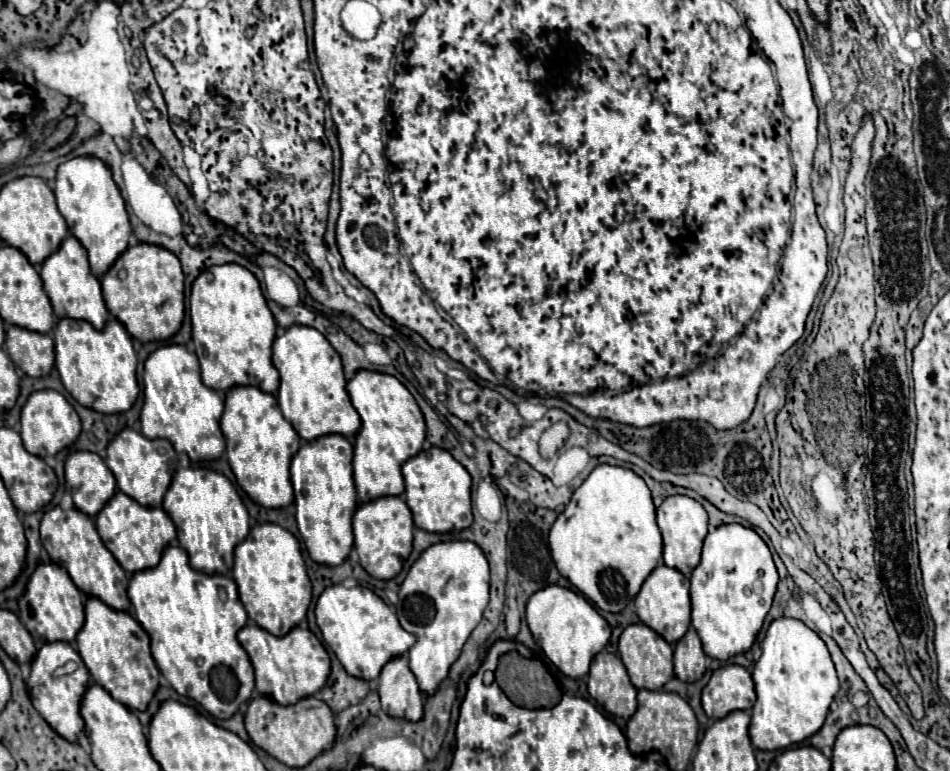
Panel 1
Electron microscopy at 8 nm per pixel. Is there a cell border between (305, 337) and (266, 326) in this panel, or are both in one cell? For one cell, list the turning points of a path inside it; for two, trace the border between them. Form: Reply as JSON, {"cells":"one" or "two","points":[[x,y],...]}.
{"cells":"two","points":[[275,395],[279,388],[279,372],[276,370],[274,364],[272,364],[271,357],[272,344],[274,343],[275,337],[277,337],[279,333]]}

